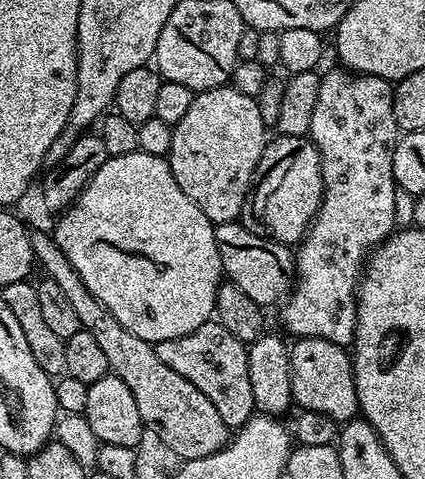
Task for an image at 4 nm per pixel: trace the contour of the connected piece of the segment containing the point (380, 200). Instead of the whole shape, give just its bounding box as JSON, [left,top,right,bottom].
[282,68,400,348]

